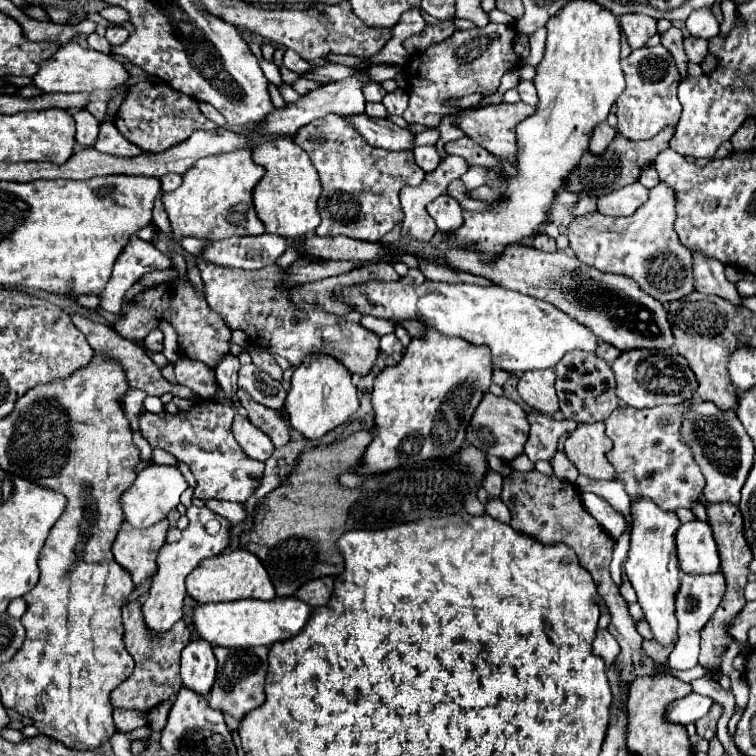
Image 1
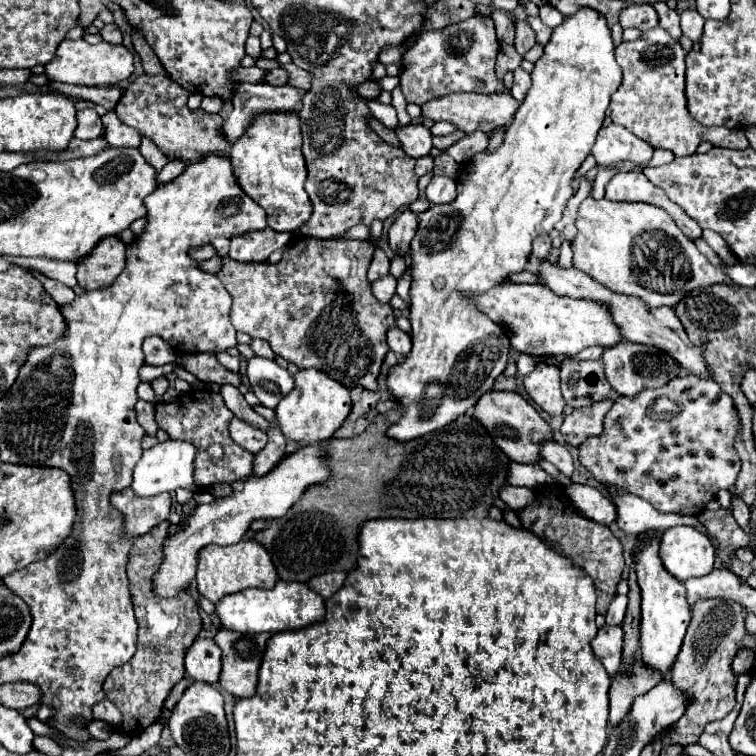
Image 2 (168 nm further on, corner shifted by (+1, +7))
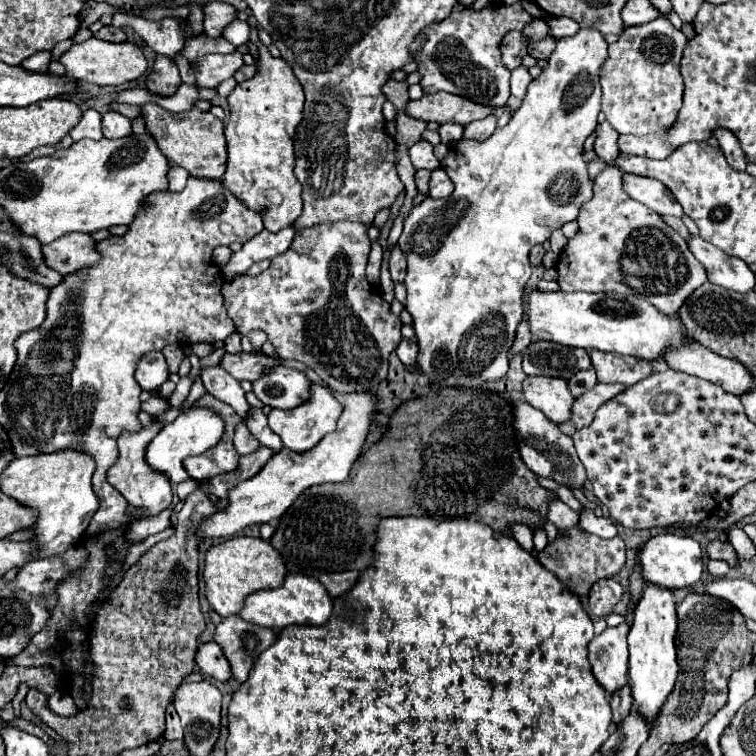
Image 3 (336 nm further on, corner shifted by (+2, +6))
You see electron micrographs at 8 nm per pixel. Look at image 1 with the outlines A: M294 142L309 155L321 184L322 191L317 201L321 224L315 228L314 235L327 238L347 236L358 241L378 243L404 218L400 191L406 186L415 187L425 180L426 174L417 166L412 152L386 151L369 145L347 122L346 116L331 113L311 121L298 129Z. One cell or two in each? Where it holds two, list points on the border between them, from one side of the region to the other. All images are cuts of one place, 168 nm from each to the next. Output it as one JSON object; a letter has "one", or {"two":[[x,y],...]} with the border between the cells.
{"A":"one"}

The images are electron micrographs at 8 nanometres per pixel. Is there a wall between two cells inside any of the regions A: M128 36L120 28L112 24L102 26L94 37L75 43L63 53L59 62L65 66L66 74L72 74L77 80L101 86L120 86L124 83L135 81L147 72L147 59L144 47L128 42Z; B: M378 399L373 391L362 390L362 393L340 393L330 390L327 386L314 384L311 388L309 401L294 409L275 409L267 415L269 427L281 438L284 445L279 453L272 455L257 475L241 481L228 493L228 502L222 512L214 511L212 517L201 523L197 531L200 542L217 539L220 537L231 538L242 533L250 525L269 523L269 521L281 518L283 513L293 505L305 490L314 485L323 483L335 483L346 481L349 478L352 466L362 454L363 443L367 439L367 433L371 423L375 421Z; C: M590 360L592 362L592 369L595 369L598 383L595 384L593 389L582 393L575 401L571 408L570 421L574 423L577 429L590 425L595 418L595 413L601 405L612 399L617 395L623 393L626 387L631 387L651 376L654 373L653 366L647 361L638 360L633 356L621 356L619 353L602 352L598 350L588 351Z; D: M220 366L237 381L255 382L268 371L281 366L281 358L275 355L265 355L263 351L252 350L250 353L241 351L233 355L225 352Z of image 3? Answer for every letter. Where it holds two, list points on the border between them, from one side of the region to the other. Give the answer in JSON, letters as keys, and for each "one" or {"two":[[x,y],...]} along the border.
{"A":{"two":[[94,35],[96,38],[112,42],[127,41]]},"B":{"two":[[331,390],[341,405],[333,430],[308,450],[296,452],[284,448]]},"C":{"two":[[598,382],[621,382],[626,386]]},"D":"one"}

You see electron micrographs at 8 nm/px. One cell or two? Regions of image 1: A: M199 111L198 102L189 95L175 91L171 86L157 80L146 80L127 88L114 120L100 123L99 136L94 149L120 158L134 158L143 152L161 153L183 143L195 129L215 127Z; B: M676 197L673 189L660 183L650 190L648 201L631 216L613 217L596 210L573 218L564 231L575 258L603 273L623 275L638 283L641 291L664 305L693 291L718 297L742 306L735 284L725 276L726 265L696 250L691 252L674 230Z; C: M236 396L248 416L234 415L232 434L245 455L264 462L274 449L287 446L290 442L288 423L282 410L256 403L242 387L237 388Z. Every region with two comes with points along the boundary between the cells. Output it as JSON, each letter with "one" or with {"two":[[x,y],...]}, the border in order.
{"A":{"two":[[114,120],[116,128],[143,151]]},"B":{"two":[[692,252],[692,269],[694,288],[696,290]]},"C":{"two":[[248,416],[247,418],[276,447]]}}

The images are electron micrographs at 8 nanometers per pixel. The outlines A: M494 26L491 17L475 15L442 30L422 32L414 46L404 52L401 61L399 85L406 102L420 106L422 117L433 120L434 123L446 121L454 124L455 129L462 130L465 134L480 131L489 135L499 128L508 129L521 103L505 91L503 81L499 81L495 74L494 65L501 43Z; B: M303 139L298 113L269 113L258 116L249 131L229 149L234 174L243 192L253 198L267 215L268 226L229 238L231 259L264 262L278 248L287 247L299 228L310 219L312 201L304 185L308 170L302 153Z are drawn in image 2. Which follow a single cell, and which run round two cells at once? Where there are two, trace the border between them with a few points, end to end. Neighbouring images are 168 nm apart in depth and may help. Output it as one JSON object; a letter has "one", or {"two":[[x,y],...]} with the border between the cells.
{"A":{"two":[[504,91],[493,91],[490,93],[477,91],[453,92],[430,100],[420,106]]},"B":{"two":[[268,227],[278,231],[290,231],[295,234]]}}

